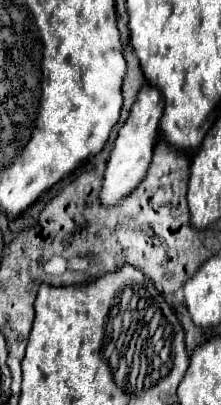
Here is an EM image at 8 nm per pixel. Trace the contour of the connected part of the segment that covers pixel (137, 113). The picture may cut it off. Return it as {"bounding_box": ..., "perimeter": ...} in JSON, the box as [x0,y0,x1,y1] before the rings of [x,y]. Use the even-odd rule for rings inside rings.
{"bounding_box":[100,84,164,204],"perimeter":[[[144,84],[140,88],[138,98],[136,98],[136,102],[130,110],[130,116],[128,116],[126,124],[120,128],[118,138],[114,142],[114,148],[110,152],[110,160],[108,160],[108,166],[106,166],[104,184],[102,184],[102,192],[100,192],[102,204],[118,204],[146,176],[150,160],[152,160],[152,150],[154,150],[154,144],[156,144],[158,124],[160,124],[162,112],[164,112],[162,94],[156,88],[152,88],[150,84]]]}

